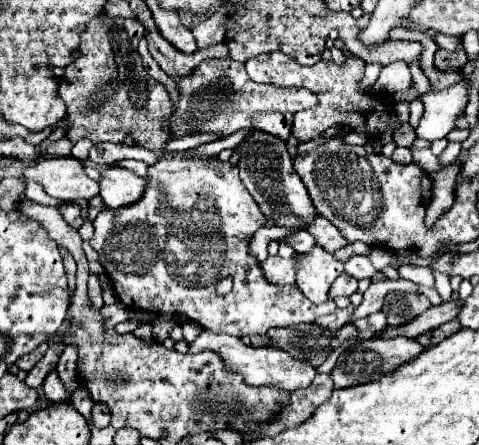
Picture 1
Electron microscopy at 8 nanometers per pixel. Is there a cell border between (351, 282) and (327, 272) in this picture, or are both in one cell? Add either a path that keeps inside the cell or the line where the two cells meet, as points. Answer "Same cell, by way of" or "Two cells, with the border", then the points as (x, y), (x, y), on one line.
Two cells, with the border (330, 298), (330, 288), (333, 286), (335, 279), (337, 279), (337, 277), (344, 272)

